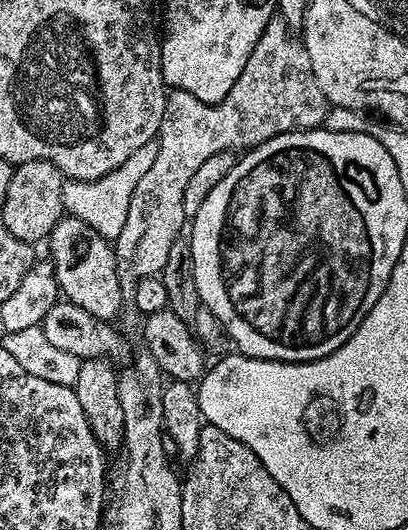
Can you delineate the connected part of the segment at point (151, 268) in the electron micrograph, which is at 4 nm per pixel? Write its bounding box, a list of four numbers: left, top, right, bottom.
[114,17,329,293]

